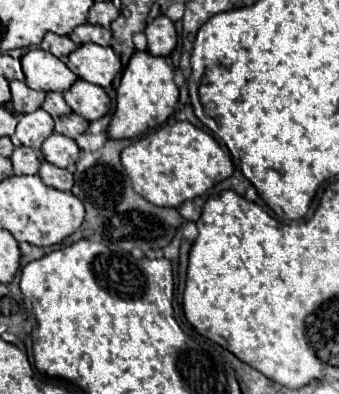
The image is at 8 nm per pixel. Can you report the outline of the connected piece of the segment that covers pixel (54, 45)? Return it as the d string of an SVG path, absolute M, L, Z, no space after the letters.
M46 33L40 47L42 47L44 51L56 55L56 57L66 57L66 55L70 55L78 45L76 45L70 37L60 37L60 35L56 35L56 33Z

